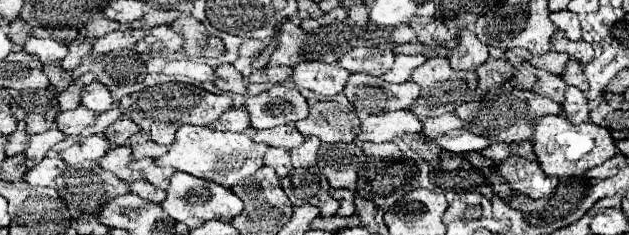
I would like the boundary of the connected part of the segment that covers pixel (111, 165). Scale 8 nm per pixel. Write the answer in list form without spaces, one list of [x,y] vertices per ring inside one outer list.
[[[116,147],[116,149],[110,149],[98,163],[102,165],[102,169],[106,169],[106,171],[112,171],[116,177],[120,177],[122,181],[126,181],[126,183],[132,183],[132,181],[136,181],[136,179],[142,179],[144,175],[140,173],[140,171],[132,171],[132,169],[128,169],[128,163],[130,163],[130,153],[132,153],[132,149],[130,147]]]

